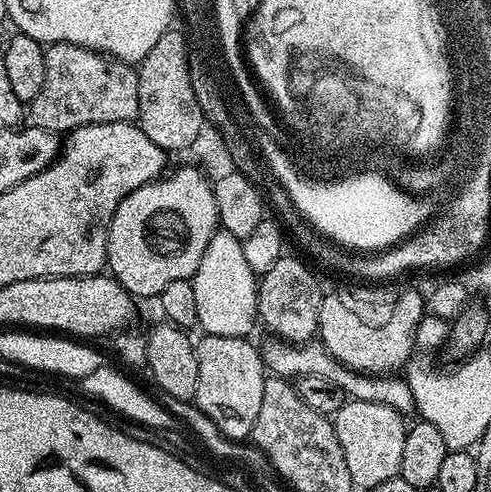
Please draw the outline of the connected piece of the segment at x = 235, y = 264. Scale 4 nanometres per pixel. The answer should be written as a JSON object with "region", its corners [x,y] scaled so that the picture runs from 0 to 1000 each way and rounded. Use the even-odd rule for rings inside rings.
{"region":[[[454,465],[430,482],[391,565],[399,650],[420,681],[505,685],[527,646],[527,573],[501,530],[495,492]]]}

